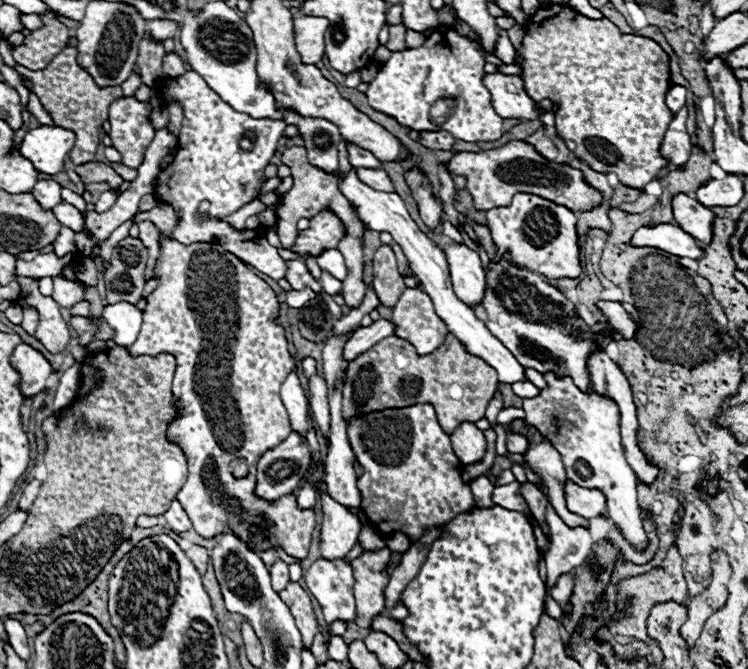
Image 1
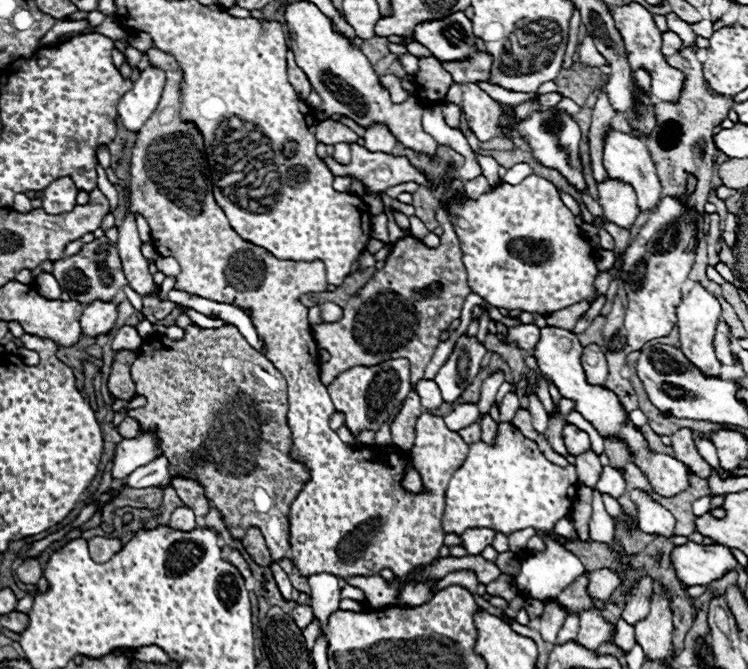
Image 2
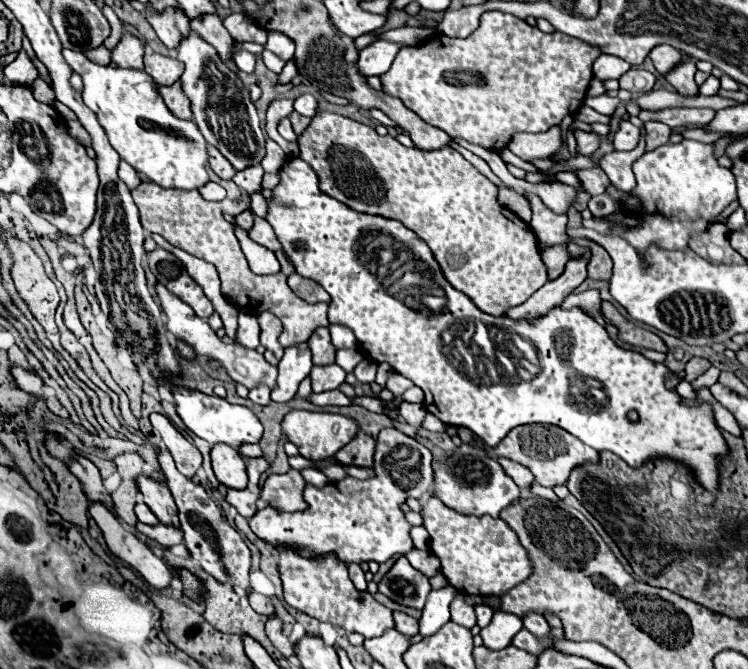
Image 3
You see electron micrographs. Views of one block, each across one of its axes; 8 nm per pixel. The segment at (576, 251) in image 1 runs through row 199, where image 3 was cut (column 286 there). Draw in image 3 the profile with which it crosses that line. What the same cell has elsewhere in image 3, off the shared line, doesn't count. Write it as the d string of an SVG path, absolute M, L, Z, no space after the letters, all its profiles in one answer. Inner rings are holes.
M384 428L378 434L376 440L376 454L374 454L374 472L376 478L372 480L356 480L356 478L344 478L340 482L330 482L324 488L314 488L306 486L304 488L304 500L308 502L306 512L298 514L282 514L272 508L262 508L250 518L250 528L260 536L262 540L268 540L270 544L298 544L302 552L306 554L328 554L334 552L338 560L344 564L350 562L386 562L394 554L408 554L414 550L412 538L410 538L410 524L404 520L404 514L400 510L400 504L412 496L412 498L422 498L430 488L432 488L432 454L426 446L416 442L414 438L406 436L404 432L396 428Z

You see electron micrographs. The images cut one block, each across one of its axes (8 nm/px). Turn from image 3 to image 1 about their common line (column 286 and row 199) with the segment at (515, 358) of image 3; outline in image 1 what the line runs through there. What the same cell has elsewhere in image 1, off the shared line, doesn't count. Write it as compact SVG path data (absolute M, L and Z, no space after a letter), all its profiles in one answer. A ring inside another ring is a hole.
M194 70L184 72L176 78L164 78L156 86L156 90L160 92L164 104L166 100L178 100L184 110L180 130L180 140L184 140L184 148L178 148L174 162L160 172L155 188L155 194L160 200L178 210L174 238L182 244L216 240L224 248L228 248L228 252L236 254L258 272L274 280L284 278L288 270L286 260L272 244L268 244L264 228L234 230L228 222L222 222L222 218L230 216L232 212L260 196L260 188L266 182L264 168L270 164L270 158L276 152L278 140L282 138L282 130L286 128L286 124L280 124L278 120L252 120L250 116L236 112L216 92L212 92L204 78ZM242 138L252 138L254 148L242 150ZM202 200L210 202L208 220L198 218L198 206Z

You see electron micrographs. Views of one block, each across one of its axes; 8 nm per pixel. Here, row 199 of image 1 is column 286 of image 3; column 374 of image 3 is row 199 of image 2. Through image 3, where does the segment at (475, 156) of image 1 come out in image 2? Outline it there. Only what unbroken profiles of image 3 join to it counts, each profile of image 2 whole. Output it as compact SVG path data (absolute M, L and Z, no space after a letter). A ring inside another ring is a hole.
M608 178L604 184L598 184L600 200L598 204L604 210L604 216L614 222L620 228L632 228L634 220L638 216L638 204L636 204L636 192L632 186L622 184L620 180Z

